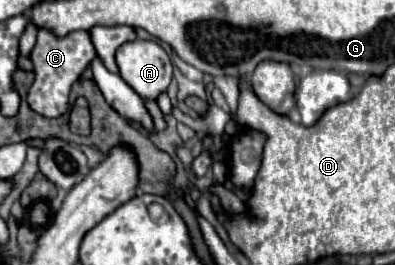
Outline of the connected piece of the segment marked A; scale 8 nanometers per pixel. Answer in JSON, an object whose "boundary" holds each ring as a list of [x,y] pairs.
{"boundary":[[[133,40],[117,50],[121,78],[143,98],[157,100],[173,78],[173,64],[157,42]]]}

